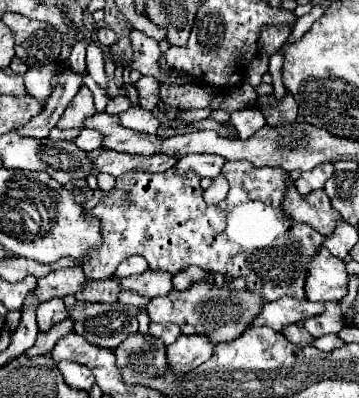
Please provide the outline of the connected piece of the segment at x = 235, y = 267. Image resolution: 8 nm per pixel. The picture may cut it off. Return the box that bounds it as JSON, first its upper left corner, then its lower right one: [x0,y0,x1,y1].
[81,161,325,300]

